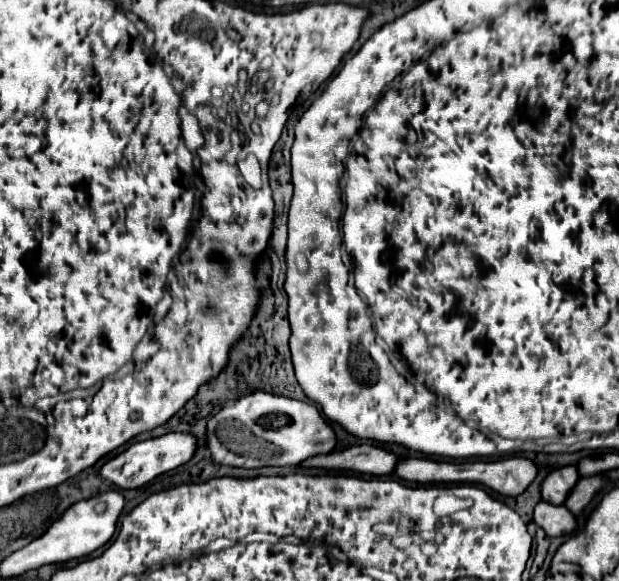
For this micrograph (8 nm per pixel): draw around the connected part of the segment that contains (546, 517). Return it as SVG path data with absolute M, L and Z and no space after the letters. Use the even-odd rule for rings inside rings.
M539 501L535 511L533 511L533 521L549 535L549 537L559 537L559 535L569 535L577 529L575 517L567 511L563 505L551 505L545 501Z

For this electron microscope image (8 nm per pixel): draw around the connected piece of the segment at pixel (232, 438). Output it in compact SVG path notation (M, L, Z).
M251 393L207 419L207 449L213 463L229 467L299 465L303 459L335 449L335 433L315 405L273 393Z

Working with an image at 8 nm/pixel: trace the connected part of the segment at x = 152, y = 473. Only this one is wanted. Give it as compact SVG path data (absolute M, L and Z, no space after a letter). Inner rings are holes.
M167 433L167 435L155 437L155 439L147 439L147 441L129 445L125 451L111 457L99 469L99 477L117 485L119 489L137 489L137 487L153 481L157 475L167 473L167 471L187 463L193 457L193 453L195 453L195 437L191 437L189 433Z

